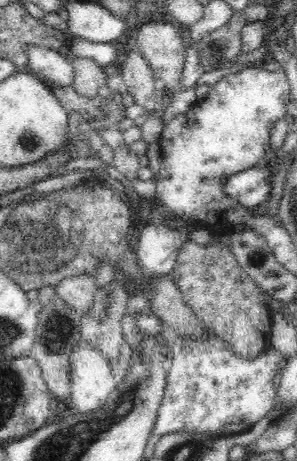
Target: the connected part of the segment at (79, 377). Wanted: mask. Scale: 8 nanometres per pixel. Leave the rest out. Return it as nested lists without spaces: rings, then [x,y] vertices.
[[[81,338],[70,356],[70,376],[70,410],[80,413],[104,406],[119,380],[109,359]]]

